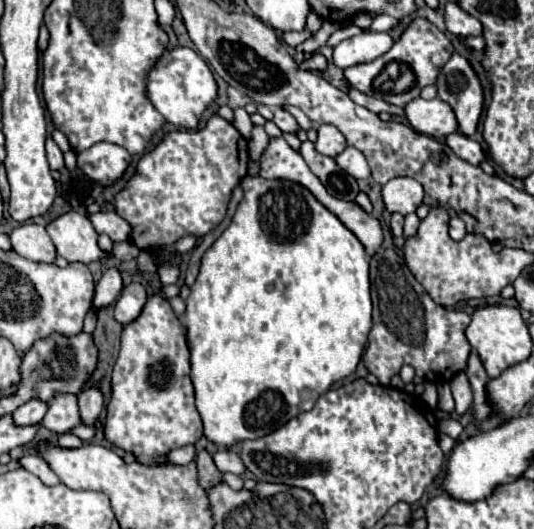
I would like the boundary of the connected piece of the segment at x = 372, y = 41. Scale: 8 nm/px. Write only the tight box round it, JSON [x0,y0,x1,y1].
[334,29,394,69]

